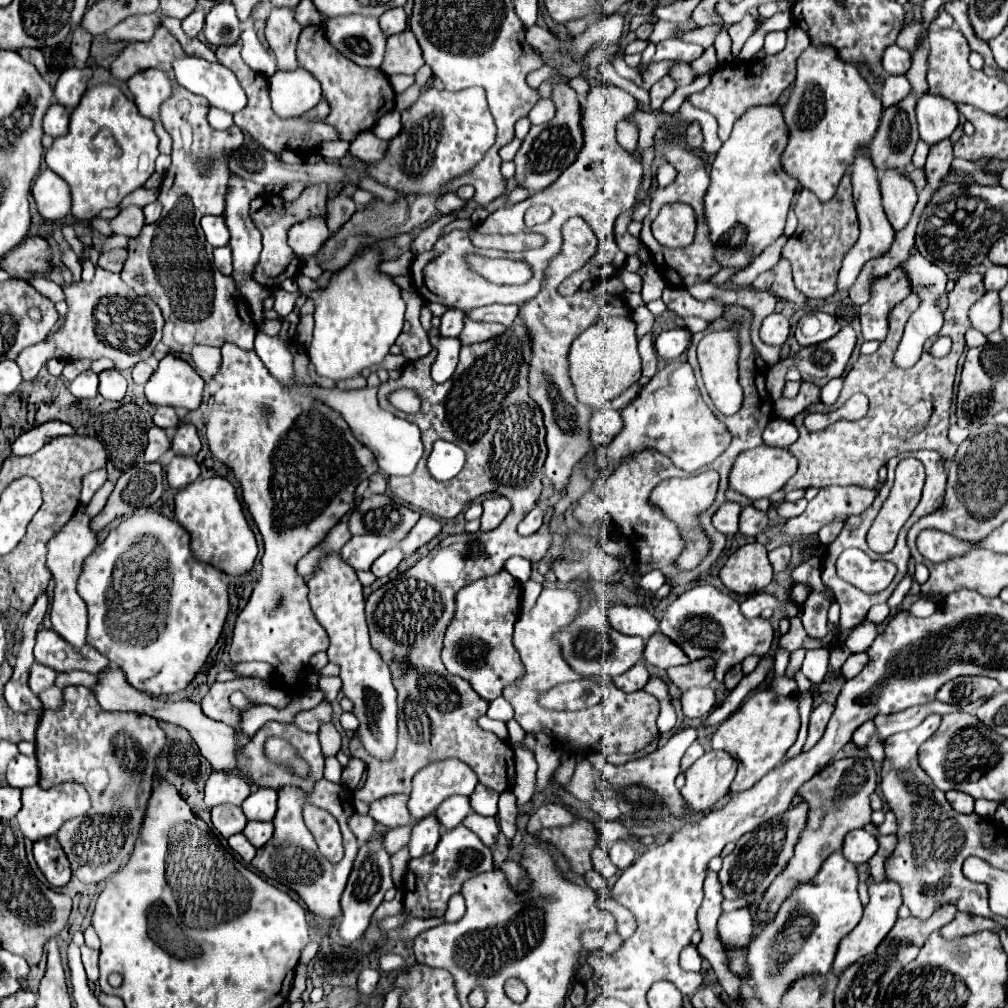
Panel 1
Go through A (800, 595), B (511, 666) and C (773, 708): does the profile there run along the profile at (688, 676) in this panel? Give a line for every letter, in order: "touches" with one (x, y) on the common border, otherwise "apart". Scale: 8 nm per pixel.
A: apart
B: apart
C: apart

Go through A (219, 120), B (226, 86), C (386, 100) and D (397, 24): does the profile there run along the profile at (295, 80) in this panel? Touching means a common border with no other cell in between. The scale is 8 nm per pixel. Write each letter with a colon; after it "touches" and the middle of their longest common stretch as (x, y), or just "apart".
A: apart
B: apart
C: touches (313, 77)
D: apart

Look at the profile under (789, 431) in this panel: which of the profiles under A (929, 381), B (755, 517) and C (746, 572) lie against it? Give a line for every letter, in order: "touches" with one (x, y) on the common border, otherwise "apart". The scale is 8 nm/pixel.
A: touches (797, 431)
B: apart
C: apart

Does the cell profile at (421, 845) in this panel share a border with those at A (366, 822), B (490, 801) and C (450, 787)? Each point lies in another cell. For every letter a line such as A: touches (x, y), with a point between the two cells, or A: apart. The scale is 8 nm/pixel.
A: apart
B: apart
C: touches (425, 816)

